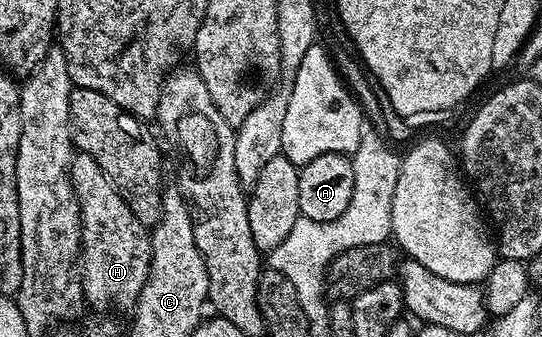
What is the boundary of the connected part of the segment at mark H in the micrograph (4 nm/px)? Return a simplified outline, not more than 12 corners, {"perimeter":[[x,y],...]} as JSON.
{"perimeter":[[76,153],[83,297],[134,311],[151,230],[93,156]]}

